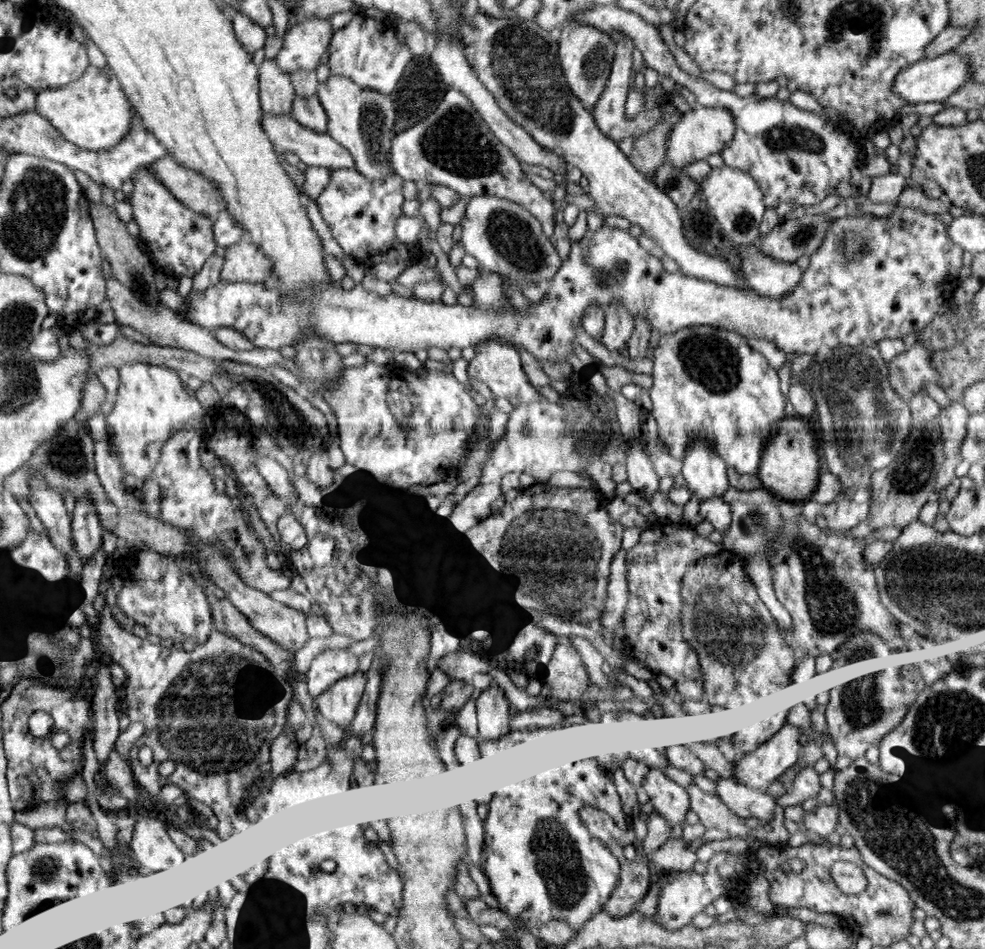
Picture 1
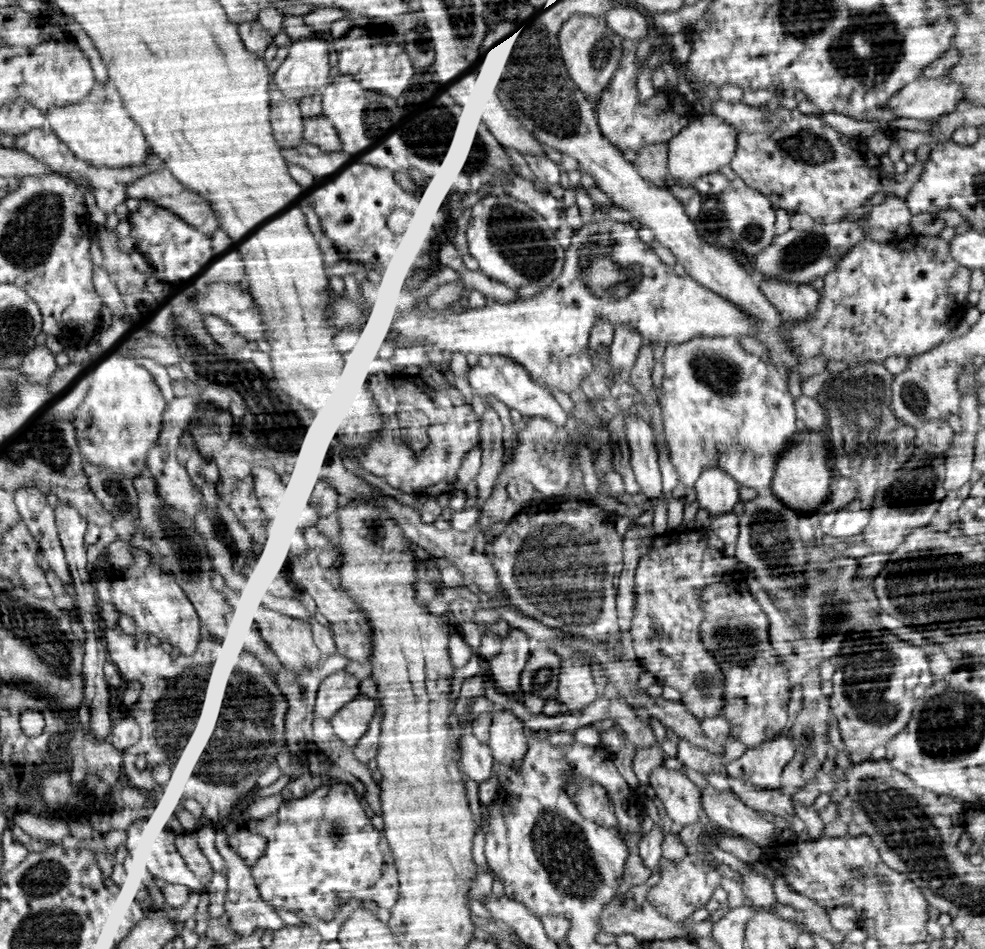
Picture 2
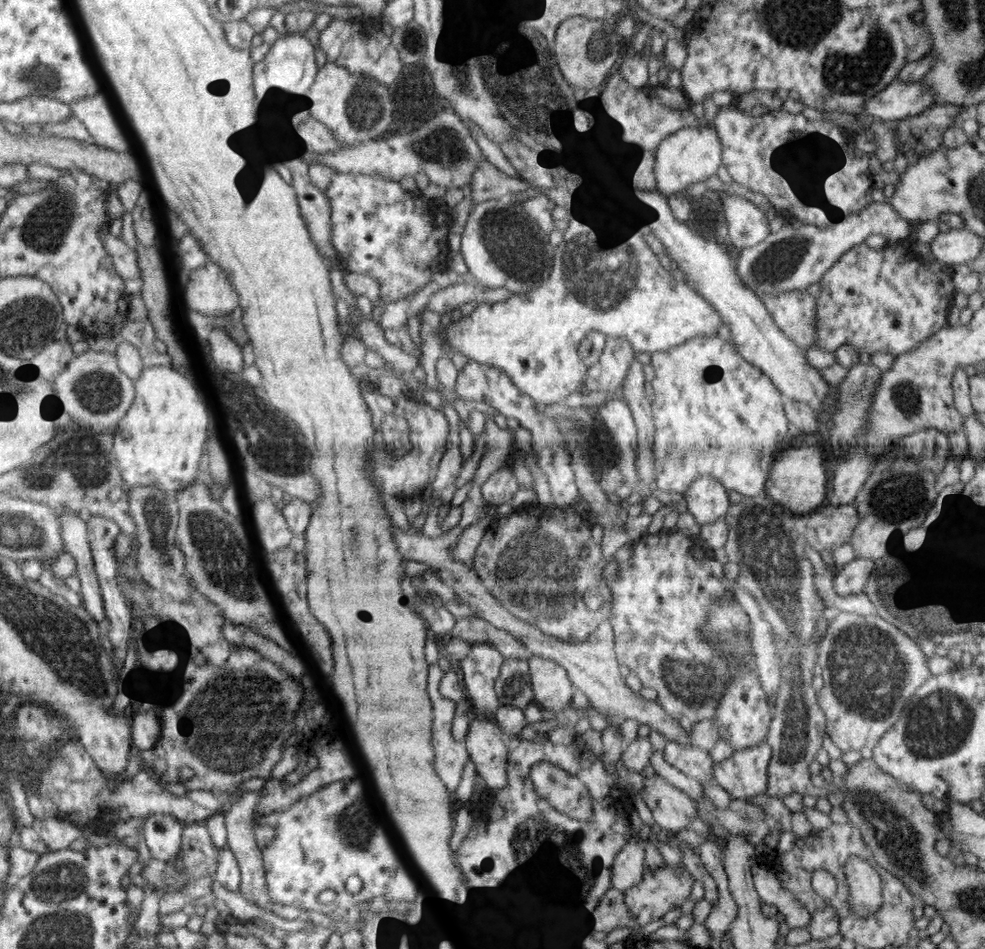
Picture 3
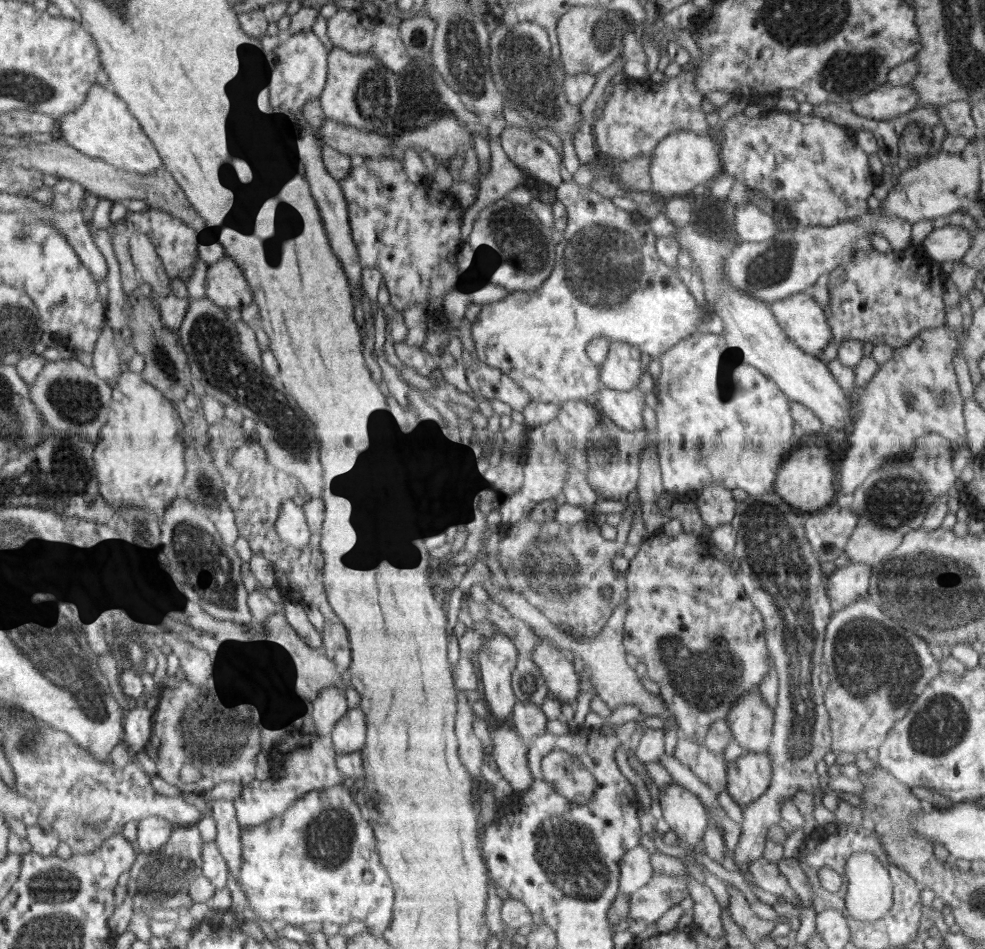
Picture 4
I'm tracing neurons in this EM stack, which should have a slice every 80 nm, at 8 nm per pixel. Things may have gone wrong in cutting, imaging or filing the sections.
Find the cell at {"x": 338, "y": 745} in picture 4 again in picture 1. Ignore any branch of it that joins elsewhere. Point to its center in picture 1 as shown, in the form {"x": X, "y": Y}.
{"x": 340, "y": 703}

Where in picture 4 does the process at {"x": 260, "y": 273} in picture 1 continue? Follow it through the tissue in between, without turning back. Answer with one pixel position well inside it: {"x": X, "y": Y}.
{"x": 226, "y": 285}

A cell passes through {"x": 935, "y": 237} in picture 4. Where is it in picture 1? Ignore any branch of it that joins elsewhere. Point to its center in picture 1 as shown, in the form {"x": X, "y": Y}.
{"x": 972, "y": 233}

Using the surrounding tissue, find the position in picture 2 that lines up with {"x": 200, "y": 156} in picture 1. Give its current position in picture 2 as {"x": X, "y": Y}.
{"x": 205, "y": 170}

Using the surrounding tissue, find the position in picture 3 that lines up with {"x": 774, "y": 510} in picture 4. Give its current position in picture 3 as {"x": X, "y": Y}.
{"x": 769, "y": 512}

